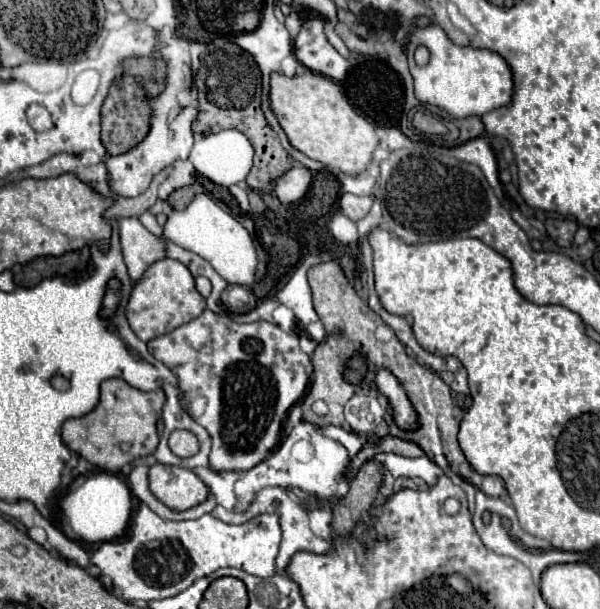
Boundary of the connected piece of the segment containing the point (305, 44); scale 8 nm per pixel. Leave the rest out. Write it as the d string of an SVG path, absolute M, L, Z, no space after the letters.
M308 20L302 24L294 44L296 58L312 72L328 76L334 82L342 82L348 76L350 62L330 46L322 28L322 20Z

